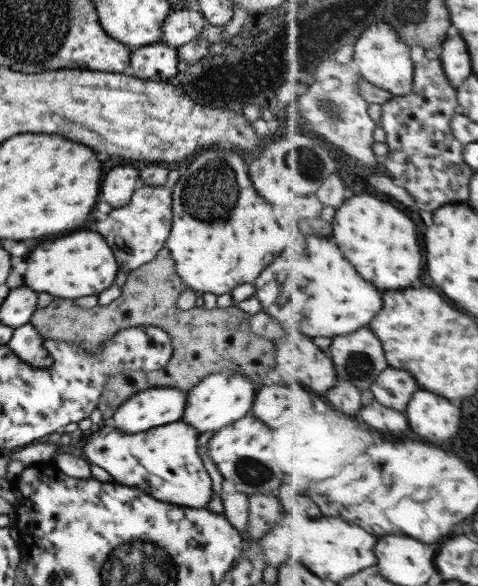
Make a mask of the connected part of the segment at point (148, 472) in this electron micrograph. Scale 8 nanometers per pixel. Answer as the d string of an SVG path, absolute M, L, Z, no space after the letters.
M183 420L139 433L123 433L110 421L91 434L81 449L83 459L101 467L113 481L137 488L159 501L206 508L213 497L212 481L198 452L200 433Z

